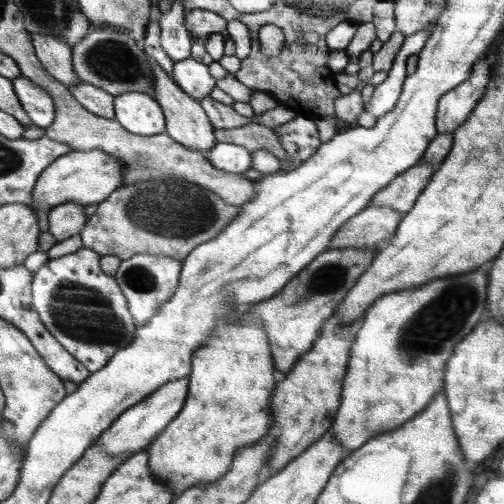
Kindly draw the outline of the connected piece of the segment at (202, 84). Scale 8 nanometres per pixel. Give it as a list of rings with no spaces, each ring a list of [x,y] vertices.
[[[191,56],[174,63],[173,80],[194,99],[201,99],[216,87],[216,79],[208,72],[208,65]]]

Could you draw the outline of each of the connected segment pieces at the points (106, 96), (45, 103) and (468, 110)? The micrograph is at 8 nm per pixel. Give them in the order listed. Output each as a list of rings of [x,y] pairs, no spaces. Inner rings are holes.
[[[93,84],[74,85],[71,89],[72,95],[83,107],[87,107],[93,114],[101,115],[103,118],[116,118],[116,107],[114,106],[114,95],[109,91]]]
[[[21,75],[12,79],[13,89],[32,125],[46,129],[56,120],[56,103],[43,87]]]
[[[480,59],[471,68],[470,76],[461,85],[450,89],[438,101],[437,132],[452,133],[470,117],[483,97],[491,77],[491,64]]]

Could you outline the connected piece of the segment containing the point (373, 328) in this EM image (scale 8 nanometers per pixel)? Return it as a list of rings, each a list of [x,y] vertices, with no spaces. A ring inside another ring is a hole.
[[[492,262],[476,270],[451,274],[415,287],[384,294],[365,312],[355,332],[347,371],[342,383],[342,400],[334,417],[333,437],[348,452],[370,439],[398,428],[421,413],[445,384],[445,368],[455,346],[485,316],[486,295]],[[382,402],[394,402],[398,414],[390,420],[374,420],[372,412]],[[380,426],[388,430],[367,430]]]

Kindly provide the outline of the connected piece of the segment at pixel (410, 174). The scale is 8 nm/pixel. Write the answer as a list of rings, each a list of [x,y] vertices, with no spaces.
[[[418,162],[403,174],[399,174],[394,181],[379,190],[369,202],[370,206],[391,206],[403,214],[407,213],[416,202],[419,194],[429,183],[434,168],[428,163]]]

